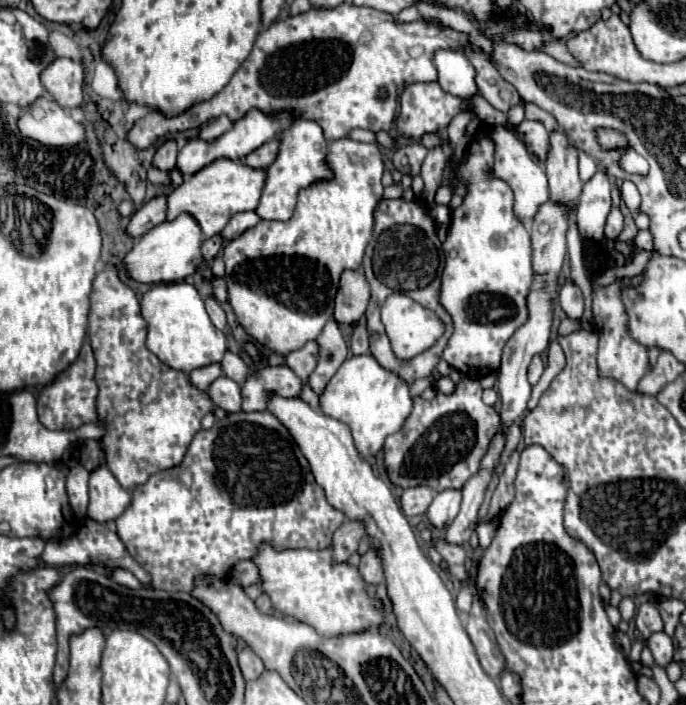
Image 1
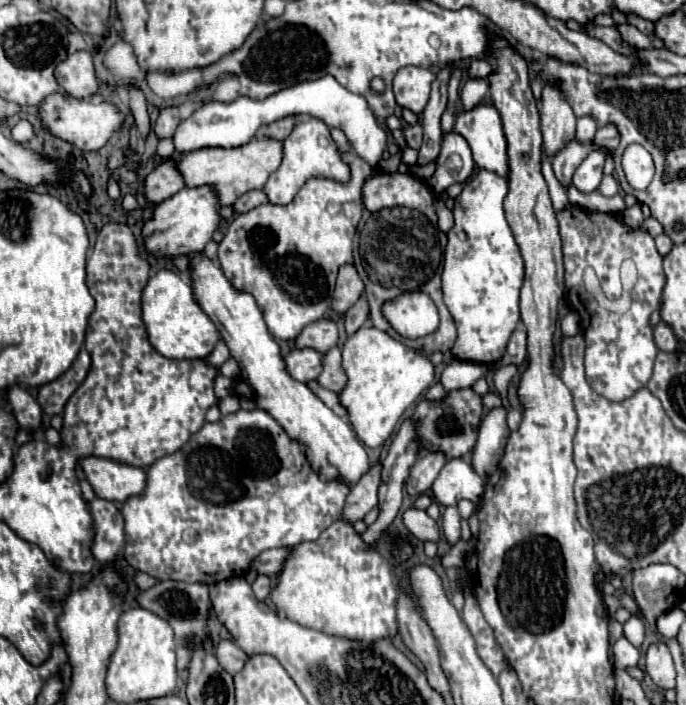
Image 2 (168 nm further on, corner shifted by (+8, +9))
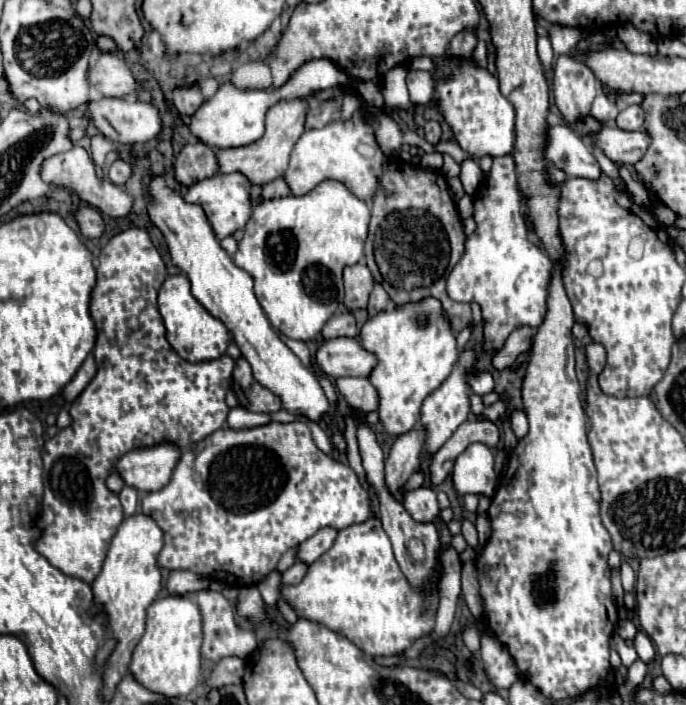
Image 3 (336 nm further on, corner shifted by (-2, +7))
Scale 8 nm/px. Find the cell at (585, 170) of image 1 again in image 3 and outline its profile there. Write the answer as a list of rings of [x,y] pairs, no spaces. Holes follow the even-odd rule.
[[[602,92],[594,98],[594,104],[592,104],[592,112],[590,112],[590,116],[592,118],[596,118],[598,122],[604,122],[604,124],[610,124],[610,122],[614,122],[614,118],[618,116],[618,106],[616,104],[612,104]]]

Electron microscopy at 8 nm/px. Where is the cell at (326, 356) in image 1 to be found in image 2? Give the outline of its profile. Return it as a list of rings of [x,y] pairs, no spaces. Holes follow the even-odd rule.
[[[332,348],[324,354],[324,370],[322,374],[318,376],[318,384],[322,388],[328,388],[332,392],[342,392],[342,388],[346,386],[346,374],[342,370],[342,364],[340,364],[340,350],[338,348]]]

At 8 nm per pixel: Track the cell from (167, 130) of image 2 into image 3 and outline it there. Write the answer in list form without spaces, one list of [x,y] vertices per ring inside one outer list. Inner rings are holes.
[[[194,86],[190,90],[174,90],[170,100],[172,100],[174,108],[178,110],[178,114],[182,114],[182,116],[192,116],[204,102],[198,86]]]

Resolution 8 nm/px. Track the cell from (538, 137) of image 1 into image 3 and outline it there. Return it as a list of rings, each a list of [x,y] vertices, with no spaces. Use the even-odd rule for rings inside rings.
[[[544,36],[538,38],[538,56],[540,56],[540,62],[542,62],[544,70],[552,70],[552,64],[554,64],[554,50],[552,50],[550,40],[544,38]]]

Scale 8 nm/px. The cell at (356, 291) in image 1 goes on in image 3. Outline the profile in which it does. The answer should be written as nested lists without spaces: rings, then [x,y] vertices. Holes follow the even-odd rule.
[[[354,264],[344,270],[344,288],[346,288],[346,298],[344,306],[354,312],[360,308],[366,308],[368,296],[372,292],[374,278],[366,264]]]

